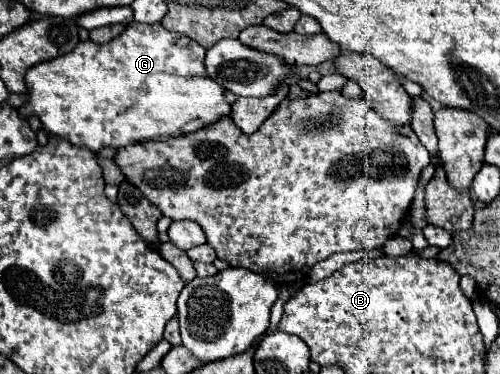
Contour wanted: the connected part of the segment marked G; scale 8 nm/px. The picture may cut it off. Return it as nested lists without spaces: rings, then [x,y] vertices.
[[[133,22],[109,44],[99,46],[91,40],[79,42],[73,52],[31,66],[25,76],[27,104],[19,108],[19,114],[25,120],[29,116],[39,116],[49,134],[63,136],[71,144],[87,146],[93,152],[99,152],[105,146],[121,148],[135,142],[167,140],[189,134],[231,112],[223,88],[207,76],[203,58],[205,50],[195,40],[167,32],[161,24]]]

